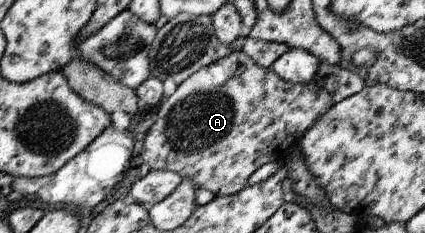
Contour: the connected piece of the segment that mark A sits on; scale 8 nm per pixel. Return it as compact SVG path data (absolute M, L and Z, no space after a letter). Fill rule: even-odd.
M233 51L219 61L215 61L209 66L205 66L192 75L191 78L184 79L171 96L163 99L157 110L157 121L151 125L147 131L141 157L149 165L151 170L171 170L181 174L184 179L193 180L200 189L209 190L216 196L230 196L239 193L245 186L249 185L249 179L260 169L261 166L271 162L282 162L288 157L289 150L295 150L303 139L305 133L320 121L320 117L325 115L334 106L333 94L325 88L318 86L315 81L309 83L293 83L289 80L281 79L272 69L261 67L252 56L248 56L243 51Z

